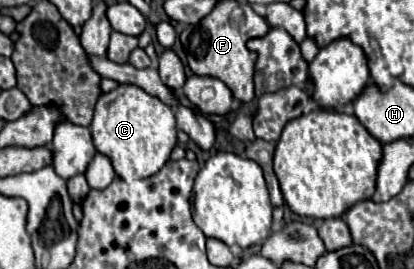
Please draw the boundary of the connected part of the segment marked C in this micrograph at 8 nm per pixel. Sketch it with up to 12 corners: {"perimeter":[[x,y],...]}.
{"perimeter":[[121,83],[91,135],[119,177],[151,177],[177,145],[175,113]]}

